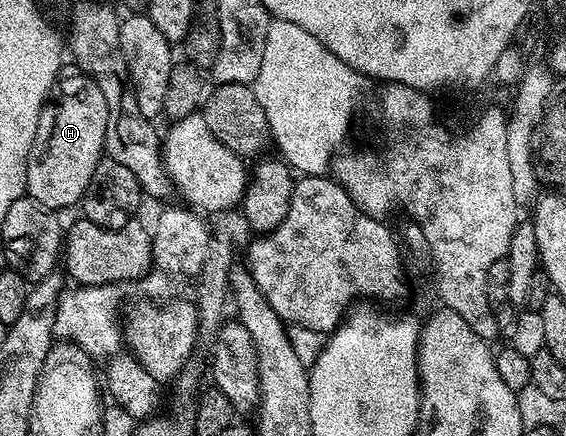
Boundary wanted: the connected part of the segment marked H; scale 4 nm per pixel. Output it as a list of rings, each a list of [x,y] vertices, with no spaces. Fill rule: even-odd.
[[[73,72],[73,77],[61,76],[59,88],[64,88],[64,94],[51,103],[45,104],[38,119],[38,131],[28,156],[26,167],[26,193],[34,198],[45,209],[61,211],[71,205],[79,206],[86,195],[86,187],[90,187],[90,179],[94,175],[94,167],[98,167],[100,158],[105,156],[104,140],[106,139],[106,95],[83,73]]]

